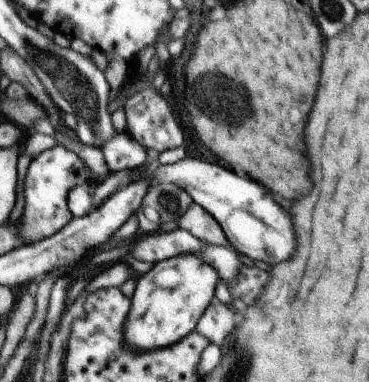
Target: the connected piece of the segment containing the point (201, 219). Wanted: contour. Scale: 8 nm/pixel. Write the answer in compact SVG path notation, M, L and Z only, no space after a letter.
M193 202L187 213L178 219L177 225L206 244L232 248L221 225L197 202Z

